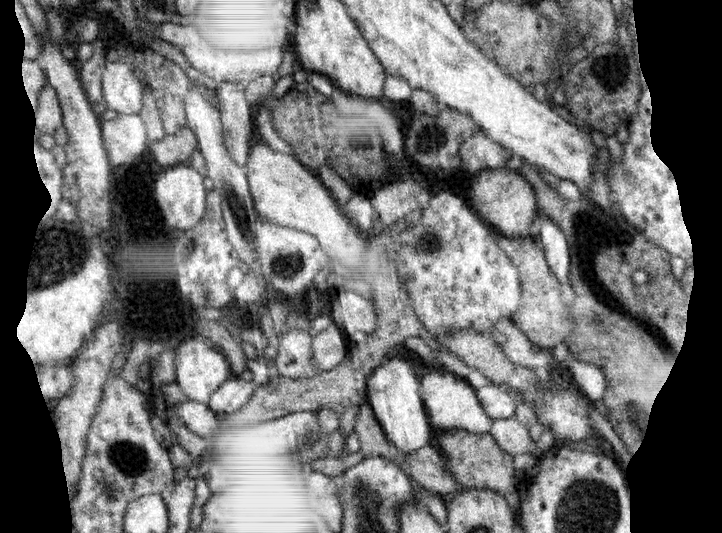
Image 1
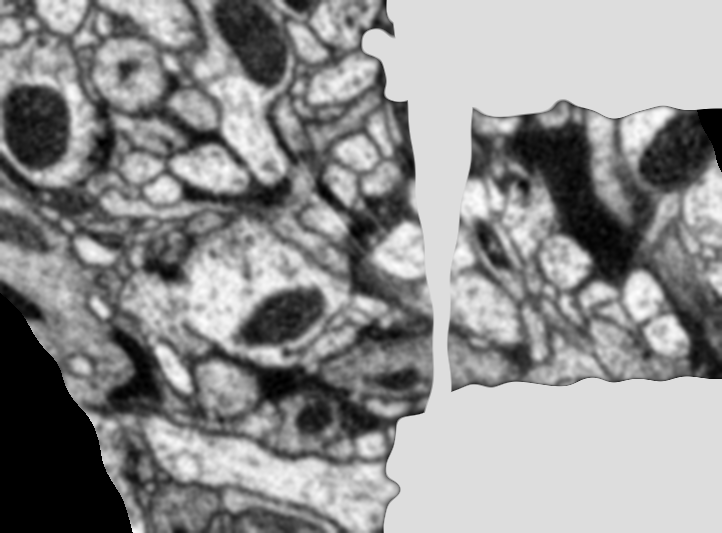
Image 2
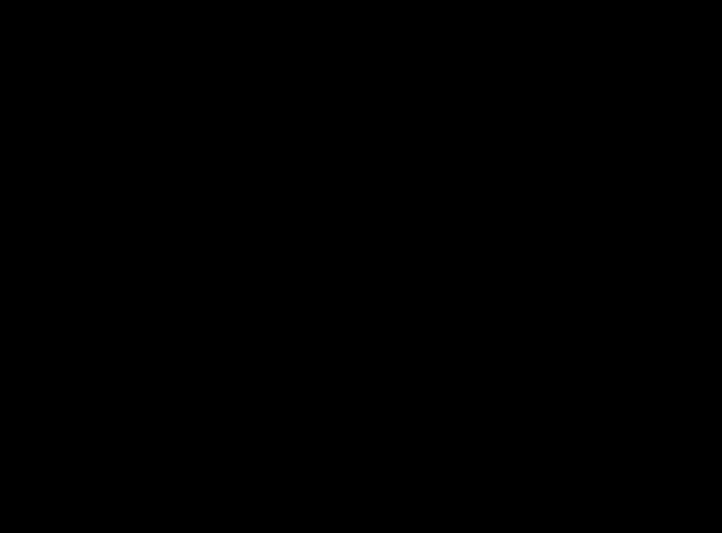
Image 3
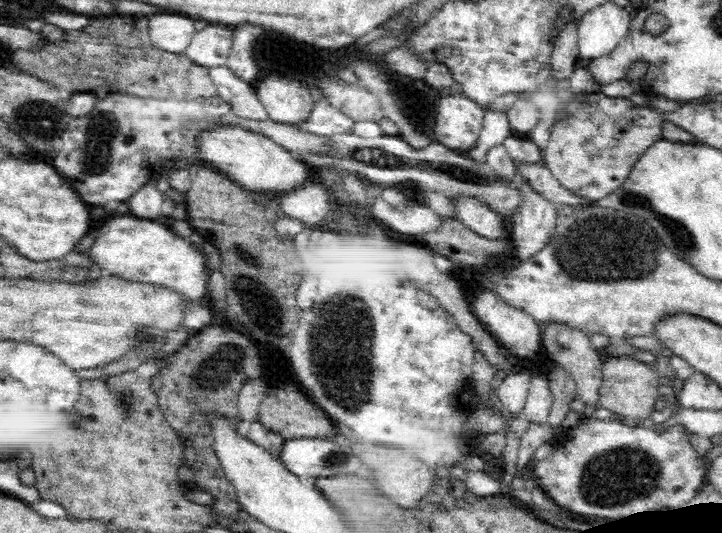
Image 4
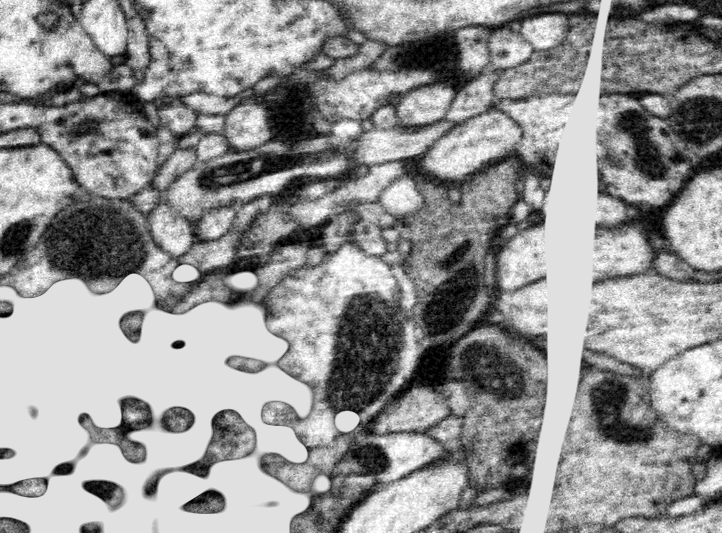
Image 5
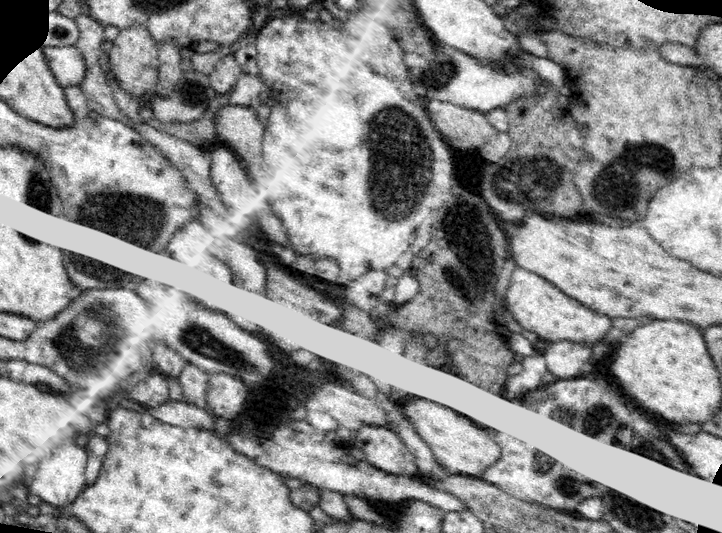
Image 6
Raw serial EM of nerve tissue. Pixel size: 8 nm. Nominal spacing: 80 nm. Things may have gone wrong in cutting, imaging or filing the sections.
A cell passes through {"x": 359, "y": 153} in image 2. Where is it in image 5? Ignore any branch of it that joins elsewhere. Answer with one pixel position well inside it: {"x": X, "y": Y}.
{"x": 220, "y": 221}

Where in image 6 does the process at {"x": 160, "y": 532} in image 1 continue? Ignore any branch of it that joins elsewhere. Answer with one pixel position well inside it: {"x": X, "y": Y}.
{"x": 59, "y": 480}

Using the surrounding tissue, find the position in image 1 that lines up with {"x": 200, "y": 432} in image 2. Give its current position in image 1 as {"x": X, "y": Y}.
{"x": 547, "y": 166}

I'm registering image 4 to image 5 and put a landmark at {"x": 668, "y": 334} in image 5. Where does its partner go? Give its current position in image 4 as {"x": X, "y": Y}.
{"x": 74, "y": 331}

